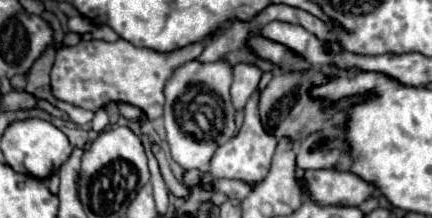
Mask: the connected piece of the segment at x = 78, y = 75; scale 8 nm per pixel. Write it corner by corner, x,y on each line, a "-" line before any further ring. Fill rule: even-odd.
211,36
201,42
177,48
175,52
155,52
149,48
137,48
123,38
119,38
117,42
79,42
71,48
59,48
55,64
51,68
51,88
55,98
85,110
97,112
107,102
129,102
141,108
149,120
155,120
163,114
163,86
167,78
177,66
197,58
209,42

